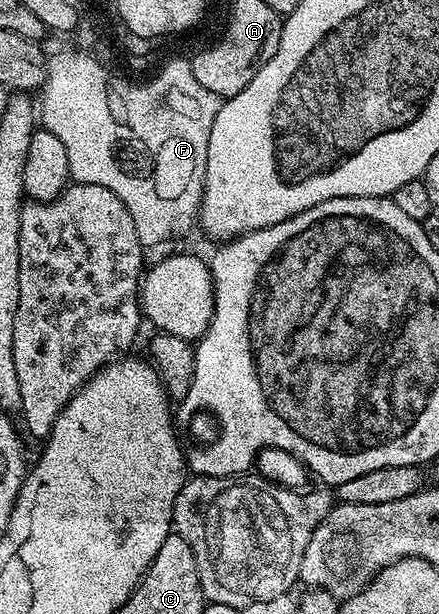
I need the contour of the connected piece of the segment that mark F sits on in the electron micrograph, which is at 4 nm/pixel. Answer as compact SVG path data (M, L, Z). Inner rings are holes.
M72 49L61 50L48 59L49 72L39 91L40 125L59 136L63 148L67 148L70 179L99 184L115 192L127 212L131 212L131 220L135 220L135 232L139 232L142 247L157 246L192 226L194 229L205 187L207 140L211 140L211 124L215 124L222 98L215 92L207 92L207 88L195 80L188 57L171 59L158 78L140 86L117 74L109 74L100 57L84 49Z

